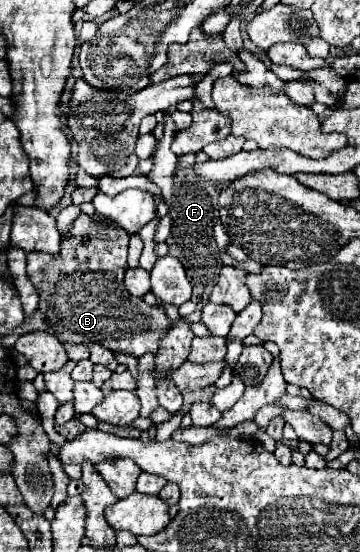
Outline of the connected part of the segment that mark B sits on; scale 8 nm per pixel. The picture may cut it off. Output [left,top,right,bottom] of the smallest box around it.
[27,214,171,358]

